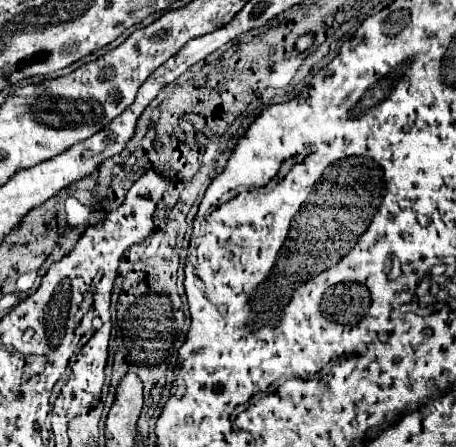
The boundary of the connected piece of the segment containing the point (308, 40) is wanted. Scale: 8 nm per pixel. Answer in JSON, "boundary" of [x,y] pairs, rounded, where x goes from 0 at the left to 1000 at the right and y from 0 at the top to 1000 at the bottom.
{"boundary":[[[667,74],[667,78],[658,78],[654,92],[649,92],[649,101],[645,101],[649,119],[667,119],[667,114],[675,114],[675,110],[689,101],[689,87],[693,87],[689,74]]]}

